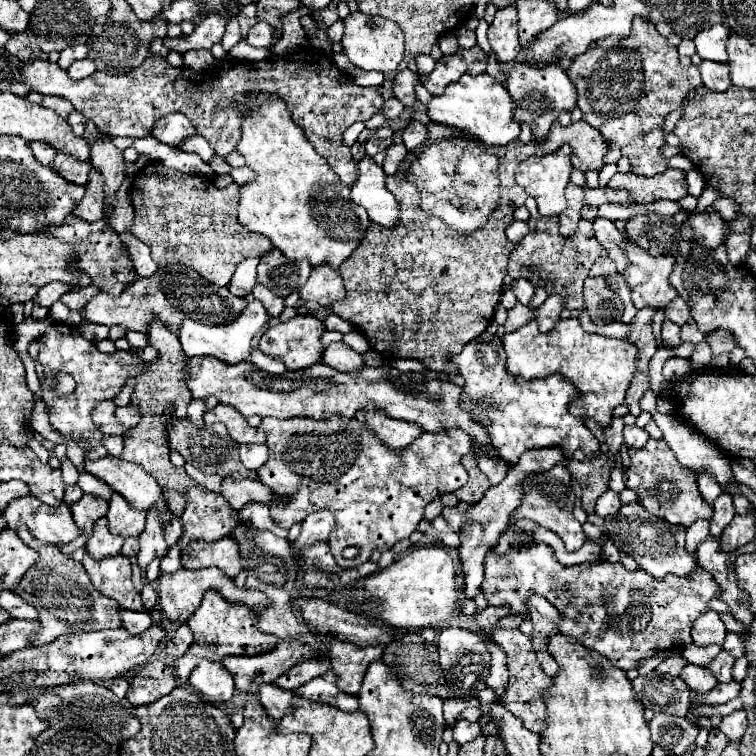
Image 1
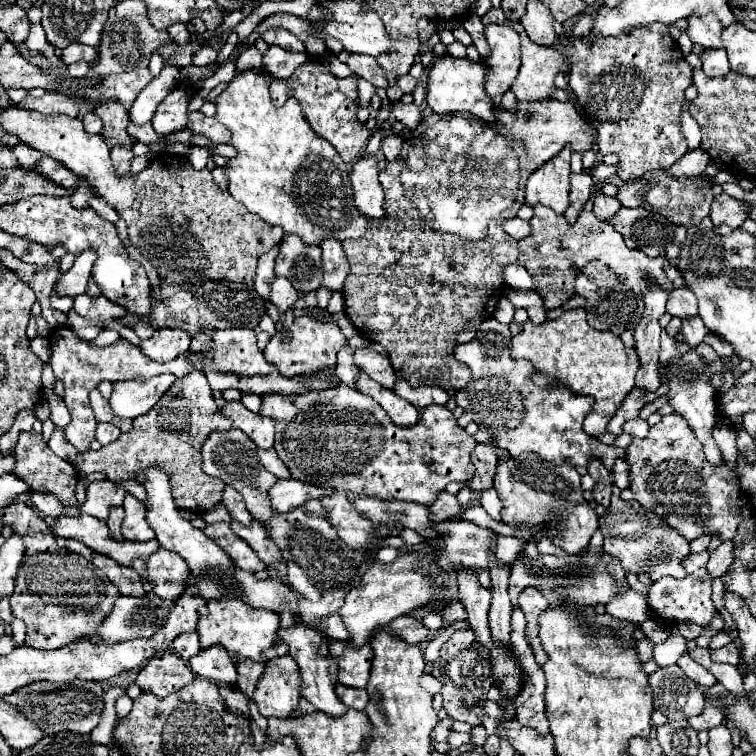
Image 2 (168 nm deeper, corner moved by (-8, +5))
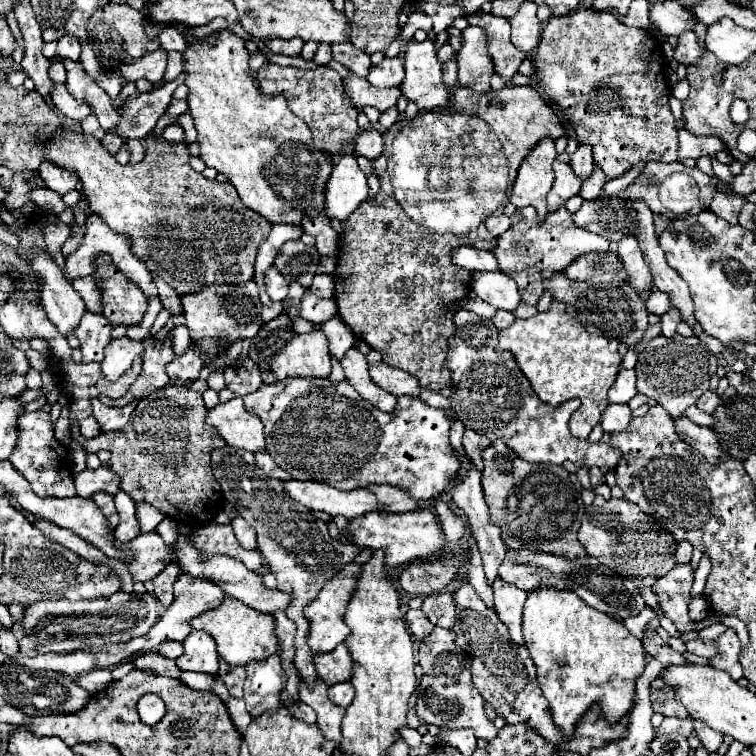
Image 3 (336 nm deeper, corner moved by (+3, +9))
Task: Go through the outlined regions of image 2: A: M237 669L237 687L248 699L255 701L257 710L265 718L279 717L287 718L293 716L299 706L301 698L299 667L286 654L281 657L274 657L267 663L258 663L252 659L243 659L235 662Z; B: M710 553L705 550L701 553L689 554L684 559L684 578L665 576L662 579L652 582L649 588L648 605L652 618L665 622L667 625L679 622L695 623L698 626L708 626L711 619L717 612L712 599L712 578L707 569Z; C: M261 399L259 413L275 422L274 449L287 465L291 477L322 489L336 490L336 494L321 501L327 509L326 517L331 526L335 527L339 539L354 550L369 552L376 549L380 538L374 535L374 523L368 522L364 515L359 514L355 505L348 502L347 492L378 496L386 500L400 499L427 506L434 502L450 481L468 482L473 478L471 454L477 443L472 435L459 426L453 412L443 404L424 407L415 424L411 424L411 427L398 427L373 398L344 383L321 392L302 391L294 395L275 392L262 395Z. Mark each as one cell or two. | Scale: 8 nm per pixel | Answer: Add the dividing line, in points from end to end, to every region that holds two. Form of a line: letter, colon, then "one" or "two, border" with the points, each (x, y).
A: two, border (264, 663), (262, 672), (254, 685), (252, 697)
B: one
C: one

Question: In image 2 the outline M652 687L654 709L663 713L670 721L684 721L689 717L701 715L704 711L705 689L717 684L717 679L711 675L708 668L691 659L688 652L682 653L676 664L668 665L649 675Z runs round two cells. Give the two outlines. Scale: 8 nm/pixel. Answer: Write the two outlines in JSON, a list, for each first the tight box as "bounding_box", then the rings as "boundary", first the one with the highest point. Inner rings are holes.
[{"bounding_box":[676,652,717,689],"boundary":[[[688,652],[680,654],[676,664],[681,668],[686,677],[695,681],[696,685],[699,685],[703,689],[717,684],[717,679],[711,675],[708,668],[696,663],[694,659],[691,659]]]},{"bounding_box":[649,664,705,721],"boundary":[[[677,664],[659,668],[649,675],[654,709],[670,721],[684,721],[704,711],[705,689],[696,685]]]}]

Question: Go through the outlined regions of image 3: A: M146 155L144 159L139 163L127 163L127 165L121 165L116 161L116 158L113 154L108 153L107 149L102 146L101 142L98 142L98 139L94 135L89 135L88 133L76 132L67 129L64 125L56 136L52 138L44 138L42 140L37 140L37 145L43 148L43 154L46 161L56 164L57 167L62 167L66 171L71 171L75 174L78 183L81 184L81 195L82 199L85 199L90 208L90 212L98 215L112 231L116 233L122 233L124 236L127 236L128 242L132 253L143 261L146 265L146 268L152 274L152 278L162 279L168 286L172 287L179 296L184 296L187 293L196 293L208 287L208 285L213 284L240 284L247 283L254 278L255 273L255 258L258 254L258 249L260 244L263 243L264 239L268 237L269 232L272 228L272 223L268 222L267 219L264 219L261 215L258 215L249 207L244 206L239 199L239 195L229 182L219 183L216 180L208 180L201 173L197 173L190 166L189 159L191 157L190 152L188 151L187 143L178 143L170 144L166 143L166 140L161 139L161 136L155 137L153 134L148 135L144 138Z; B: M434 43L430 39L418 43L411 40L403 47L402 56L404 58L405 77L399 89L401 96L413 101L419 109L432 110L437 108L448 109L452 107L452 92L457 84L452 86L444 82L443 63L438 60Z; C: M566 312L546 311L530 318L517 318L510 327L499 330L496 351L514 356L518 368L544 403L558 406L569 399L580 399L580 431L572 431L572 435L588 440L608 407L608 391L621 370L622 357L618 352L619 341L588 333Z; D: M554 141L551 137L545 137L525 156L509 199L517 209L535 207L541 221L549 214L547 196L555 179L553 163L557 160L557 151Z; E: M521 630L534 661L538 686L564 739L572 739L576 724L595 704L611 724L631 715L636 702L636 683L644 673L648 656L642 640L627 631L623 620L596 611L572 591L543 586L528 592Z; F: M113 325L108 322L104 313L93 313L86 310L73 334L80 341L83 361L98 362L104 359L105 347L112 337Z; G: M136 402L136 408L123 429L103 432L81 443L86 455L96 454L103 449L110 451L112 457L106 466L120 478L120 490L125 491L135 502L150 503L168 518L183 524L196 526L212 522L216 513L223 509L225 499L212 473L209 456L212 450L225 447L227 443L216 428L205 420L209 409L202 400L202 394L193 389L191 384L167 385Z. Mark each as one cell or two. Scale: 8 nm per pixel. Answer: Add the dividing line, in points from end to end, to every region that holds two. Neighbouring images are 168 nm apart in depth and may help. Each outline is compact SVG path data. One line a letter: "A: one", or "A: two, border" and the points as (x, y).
A: one
B: one
C: one
D: one
E: one
F: one
G: one

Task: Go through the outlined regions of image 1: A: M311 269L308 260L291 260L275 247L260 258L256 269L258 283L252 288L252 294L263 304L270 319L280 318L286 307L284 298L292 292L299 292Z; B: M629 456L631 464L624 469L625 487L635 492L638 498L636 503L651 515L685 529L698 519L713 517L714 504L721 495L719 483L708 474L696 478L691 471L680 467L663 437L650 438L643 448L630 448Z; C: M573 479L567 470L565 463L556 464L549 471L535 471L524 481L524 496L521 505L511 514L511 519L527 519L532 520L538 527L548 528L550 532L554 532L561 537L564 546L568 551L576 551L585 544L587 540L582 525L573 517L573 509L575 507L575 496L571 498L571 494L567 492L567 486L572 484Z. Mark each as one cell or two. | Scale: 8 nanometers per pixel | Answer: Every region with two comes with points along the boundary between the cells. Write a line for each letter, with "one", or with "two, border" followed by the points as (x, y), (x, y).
A: two, border (258, 283), (262, 283), (283, 298)
B: two, border (697, 478), (695, 482), (699, 494), (713, 509)
C: one

